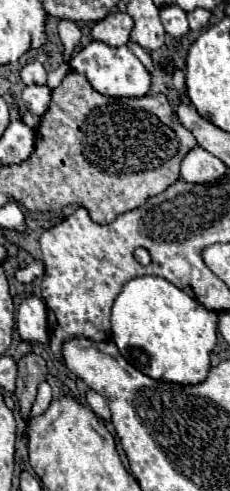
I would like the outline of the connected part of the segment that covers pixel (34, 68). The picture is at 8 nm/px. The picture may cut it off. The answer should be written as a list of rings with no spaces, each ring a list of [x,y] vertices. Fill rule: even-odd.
[[[30,62],[20,70],[20,78],[26,86],[30,84],[46,84],[46,68],[40,62]]]

